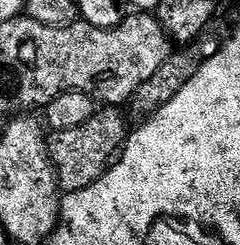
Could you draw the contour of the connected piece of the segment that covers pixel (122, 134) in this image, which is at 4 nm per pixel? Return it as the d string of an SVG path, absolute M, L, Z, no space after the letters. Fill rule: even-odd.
M103 107L95 112L89 123L81 123L81 127L73 127L73 131L50 134L51 163L55 166L59 188L64 194L76 193L89 187L97 178L103 176L116 160L129 136L128 118L123 118L119 112L115 107Z

